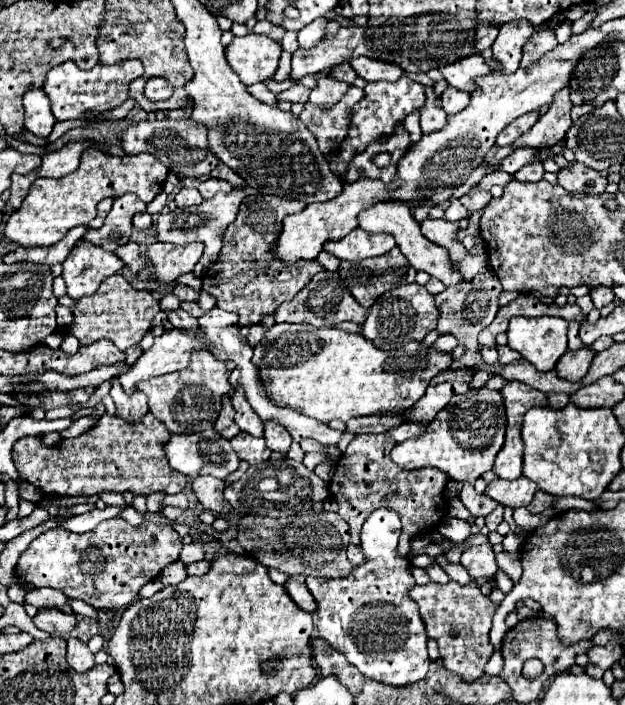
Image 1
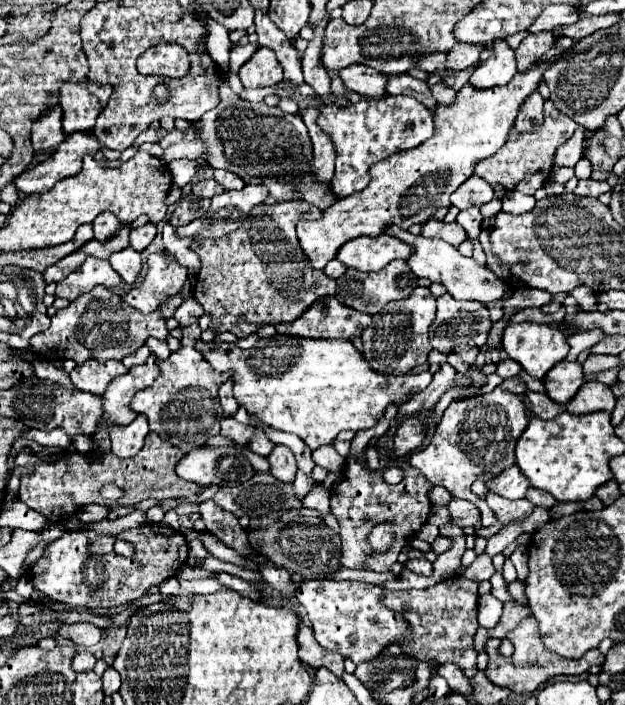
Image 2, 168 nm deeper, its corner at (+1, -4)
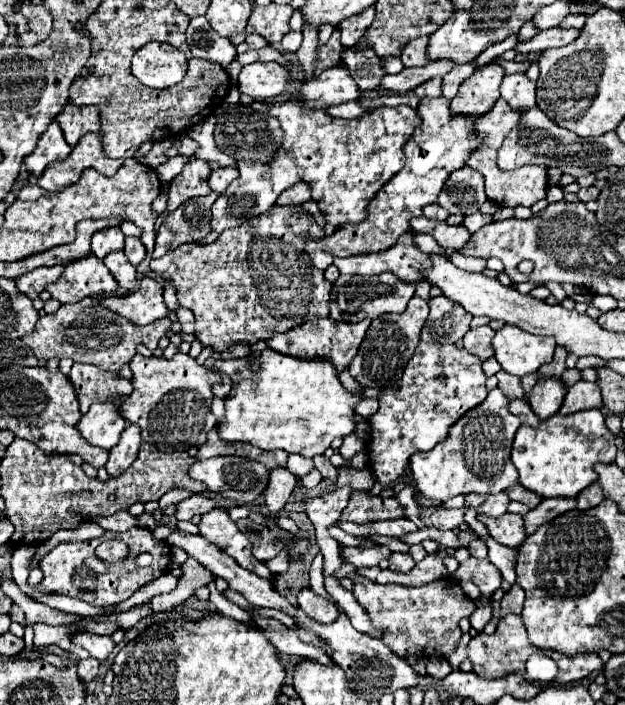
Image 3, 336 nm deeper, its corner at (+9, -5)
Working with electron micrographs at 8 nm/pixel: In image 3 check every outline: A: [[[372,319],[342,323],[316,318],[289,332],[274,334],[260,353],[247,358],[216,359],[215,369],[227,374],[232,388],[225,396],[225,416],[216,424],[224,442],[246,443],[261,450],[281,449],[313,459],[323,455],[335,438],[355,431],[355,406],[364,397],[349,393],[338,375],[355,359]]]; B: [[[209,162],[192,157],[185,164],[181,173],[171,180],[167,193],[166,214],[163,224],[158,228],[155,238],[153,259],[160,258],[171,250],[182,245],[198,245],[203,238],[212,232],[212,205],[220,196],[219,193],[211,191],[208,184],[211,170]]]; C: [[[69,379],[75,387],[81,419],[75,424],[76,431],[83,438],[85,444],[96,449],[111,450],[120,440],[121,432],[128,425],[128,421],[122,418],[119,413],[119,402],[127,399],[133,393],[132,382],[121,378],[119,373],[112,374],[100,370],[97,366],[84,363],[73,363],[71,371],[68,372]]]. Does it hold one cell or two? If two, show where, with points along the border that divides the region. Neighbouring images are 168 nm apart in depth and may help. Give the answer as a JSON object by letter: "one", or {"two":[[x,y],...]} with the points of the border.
{"A":{"two":[[268,347],[276,352],[303,360],[327,360],[338,374]]},"B":{"two":[[211,192],[201,196],[190,197],[175,209],[166,213]]},"C":{"two":[[117,400],[96,401],[83,415]]}}

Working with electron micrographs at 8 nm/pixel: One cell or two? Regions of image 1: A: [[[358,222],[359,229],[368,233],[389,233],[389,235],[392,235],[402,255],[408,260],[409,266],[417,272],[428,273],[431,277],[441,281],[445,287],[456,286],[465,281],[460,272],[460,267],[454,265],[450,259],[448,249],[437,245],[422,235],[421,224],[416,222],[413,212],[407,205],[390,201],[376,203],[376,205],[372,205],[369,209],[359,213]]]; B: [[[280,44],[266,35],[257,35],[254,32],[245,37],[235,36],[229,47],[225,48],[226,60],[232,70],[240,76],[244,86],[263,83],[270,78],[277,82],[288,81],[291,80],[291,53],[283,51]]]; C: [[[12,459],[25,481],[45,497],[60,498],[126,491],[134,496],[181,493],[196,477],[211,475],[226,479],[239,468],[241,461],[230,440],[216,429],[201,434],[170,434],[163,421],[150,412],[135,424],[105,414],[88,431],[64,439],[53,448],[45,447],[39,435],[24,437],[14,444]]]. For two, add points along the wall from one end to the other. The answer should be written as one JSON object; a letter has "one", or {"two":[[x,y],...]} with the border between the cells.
{"A":"one","B":{"two":[[283,51],[280,54],[277,69],[272,77]]},"C":{"two":[[171,434],[163,444],[164,455],[172,468],[181,472],[190,480]]}}

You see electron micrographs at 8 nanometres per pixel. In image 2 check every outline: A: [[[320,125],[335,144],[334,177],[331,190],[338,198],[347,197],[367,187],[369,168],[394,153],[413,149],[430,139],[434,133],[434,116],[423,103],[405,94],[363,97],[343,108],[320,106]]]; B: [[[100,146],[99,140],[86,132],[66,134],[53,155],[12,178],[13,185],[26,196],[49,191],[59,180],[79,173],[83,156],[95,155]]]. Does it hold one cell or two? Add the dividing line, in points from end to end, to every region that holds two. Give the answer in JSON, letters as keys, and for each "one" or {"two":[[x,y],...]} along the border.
{"A":"one","B":"one"}

